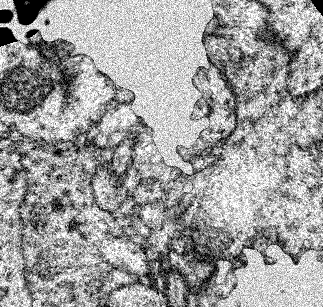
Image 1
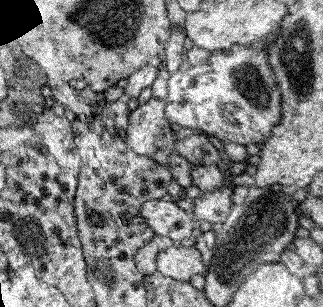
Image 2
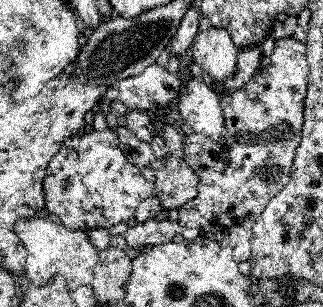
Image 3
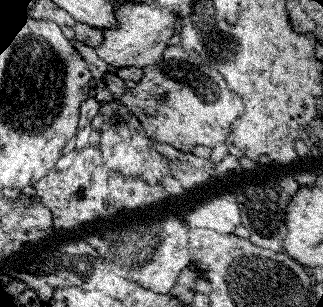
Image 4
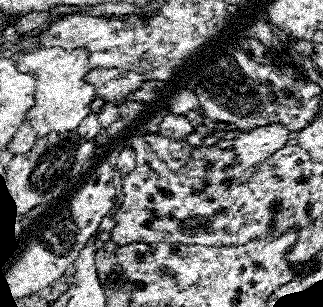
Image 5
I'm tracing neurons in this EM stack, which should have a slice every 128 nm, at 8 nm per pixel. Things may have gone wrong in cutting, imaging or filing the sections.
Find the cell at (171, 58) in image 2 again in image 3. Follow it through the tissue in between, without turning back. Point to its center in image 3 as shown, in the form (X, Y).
(114, 270)

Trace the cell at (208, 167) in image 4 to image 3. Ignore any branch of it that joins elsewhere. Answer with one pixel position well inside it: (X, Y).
(139, 154)

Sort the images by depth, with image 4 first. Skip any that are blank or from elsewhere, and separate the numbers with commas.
4, 2, 3, 1, 5

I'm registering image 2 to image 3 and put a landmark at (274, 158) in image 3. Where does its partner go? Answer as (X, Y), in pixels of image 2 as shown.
(94, 230)

